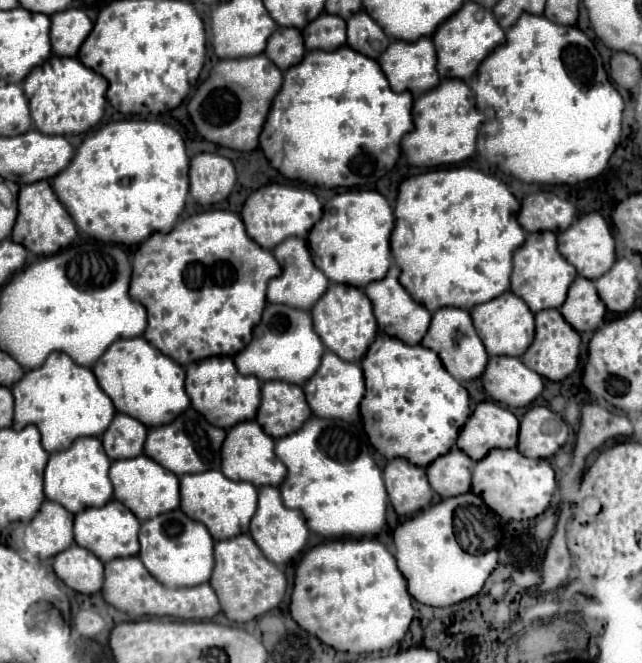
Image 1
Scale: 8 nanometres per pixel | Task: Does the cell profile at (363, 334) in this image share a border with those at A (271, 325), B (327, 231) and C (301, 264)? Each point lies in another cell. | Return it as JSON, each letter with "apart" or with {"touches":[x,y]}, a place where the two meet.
{"A":{"touches":[316,332]},"B":{"touches":[347,285]},"C":{"touches":[320,297]}}

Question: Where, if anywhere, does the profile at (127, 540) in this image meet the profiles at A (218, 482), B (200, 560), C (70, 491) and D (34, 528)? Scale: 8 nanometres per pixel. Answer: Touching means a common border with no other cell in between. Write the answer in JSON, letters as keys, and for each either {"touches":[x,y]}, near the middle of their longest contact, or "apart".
{"A":"apart","B":{"touches":[138,539]},"C":{"touches":[94,506]},"D":{"touches":[73,528]}}

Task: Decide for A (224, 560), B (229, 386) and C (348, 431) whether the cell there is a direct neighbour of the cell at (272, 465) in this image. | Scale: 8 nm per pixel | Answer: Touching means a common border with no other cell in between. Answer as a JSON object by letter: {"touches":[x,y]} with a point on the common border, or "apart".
{"A":"apart","B":{"touches":[240,421]},"C":{"touches":[280,461]}}

